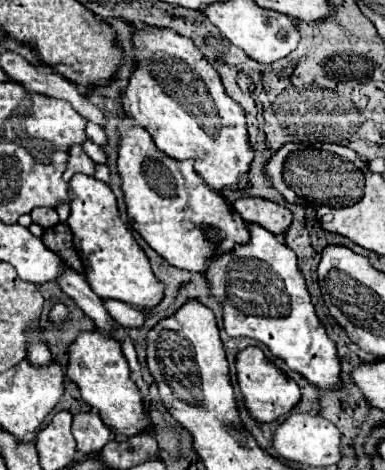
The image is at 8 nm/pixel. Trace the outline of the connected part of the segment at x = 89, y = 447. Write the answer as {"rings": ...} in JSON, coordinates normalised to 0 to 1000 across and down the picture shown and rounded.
{"rings":[[[216,877],[190,885],[190,928],[210,966],[257,962],[288,928],[288,915],[257,894],[252,877]]]}

